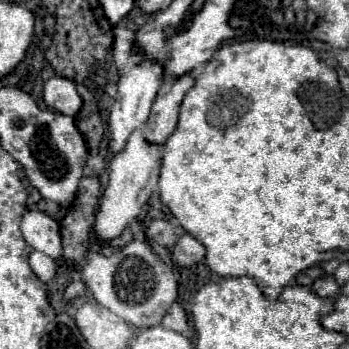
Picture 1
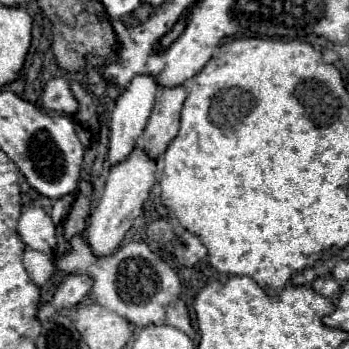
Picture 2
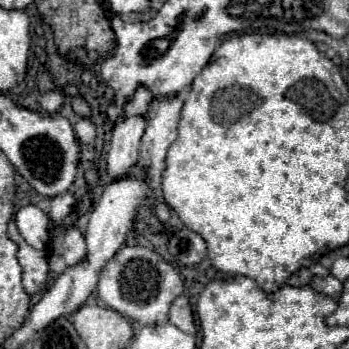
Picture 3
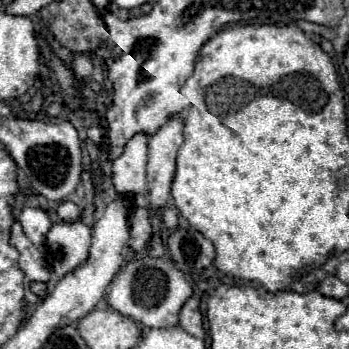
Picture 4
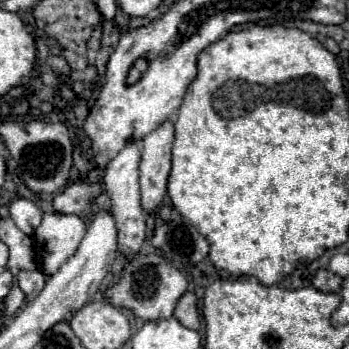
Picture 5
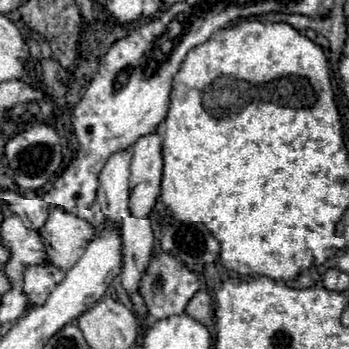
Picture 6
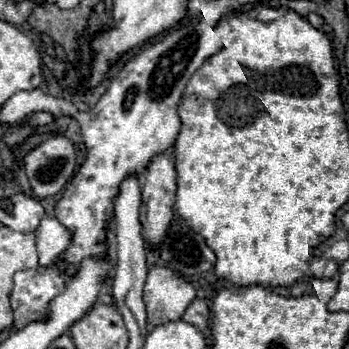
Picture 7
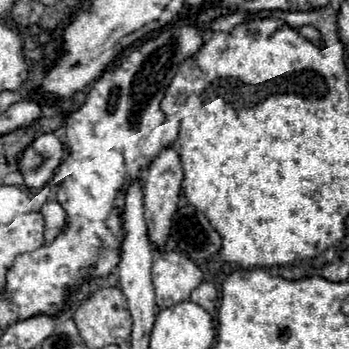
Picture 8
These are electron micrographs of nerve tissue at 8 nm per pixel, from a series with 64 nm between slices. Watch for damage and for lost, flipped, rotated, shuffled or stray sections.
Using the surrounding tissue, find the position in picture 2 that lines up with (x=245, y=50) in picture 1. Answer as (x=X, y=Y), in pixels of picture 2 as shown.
(x=245, y=50)

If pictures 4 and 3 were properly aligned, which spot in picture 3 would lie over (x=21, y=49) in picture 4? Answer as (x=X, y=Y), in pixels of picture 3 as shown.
(x=14, y=44)

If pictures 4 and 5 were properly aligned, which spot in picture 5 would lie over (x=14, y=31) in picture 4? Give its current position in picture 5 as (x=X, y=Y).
(x=7, y=26)

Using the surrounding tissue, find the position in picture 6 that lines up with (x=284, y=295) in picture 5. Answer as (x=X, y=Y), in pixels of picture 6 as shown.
(x=294, y=295)

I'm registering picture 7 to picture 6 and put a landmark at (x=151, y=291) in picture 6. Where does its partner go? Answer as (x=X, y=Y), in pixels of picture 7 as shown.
(x=145, y=301)

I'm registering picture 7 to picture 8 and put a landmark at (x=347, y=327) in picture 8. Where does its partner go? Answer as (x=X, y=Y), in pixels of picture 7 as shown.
(x=333, y=323)

